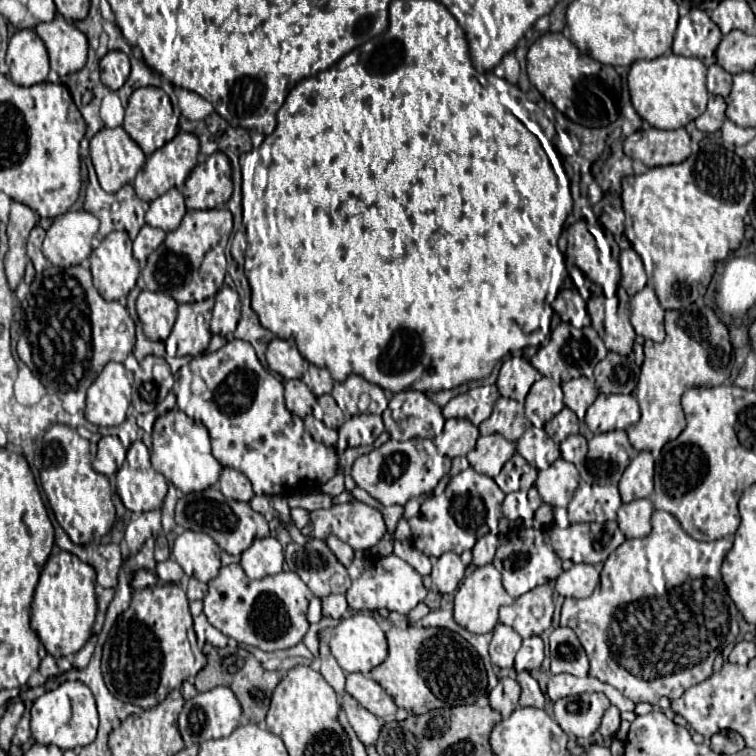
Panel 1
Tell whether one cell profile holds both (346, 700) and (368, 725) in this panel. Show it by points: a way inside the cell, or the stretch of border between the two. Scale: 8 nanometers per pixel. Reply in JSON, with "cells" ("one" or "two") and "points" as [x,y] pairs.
{"cells":"one","points":[[352,717]]}

